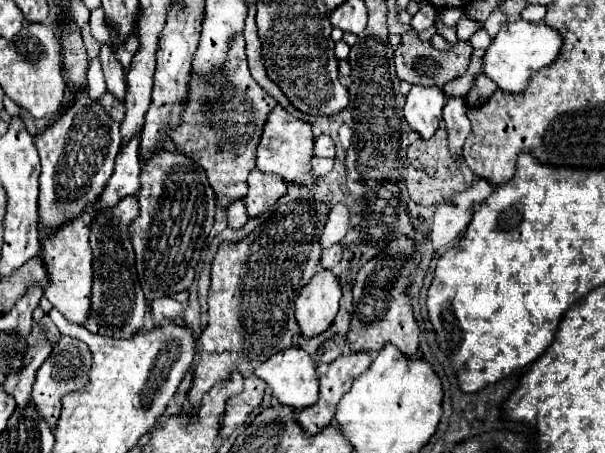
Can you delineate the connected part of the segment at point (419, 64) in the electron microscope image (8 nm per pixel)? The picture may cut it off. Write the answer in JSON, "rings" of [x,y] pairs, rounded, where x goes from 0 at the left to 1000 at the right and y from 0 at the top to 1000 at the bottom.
{"rings":[[[674,66],[671,75],[664,75],[664,88],[651,115],[655,163],[661,177],[671,177],[678,185],[731,194],[734,185],[740,185],[744,177],[754,177],[757,168],[764,168],[774,155],[777,119],[780,119],[777,93],[757,88],[747,110],[721,110],[707,93],[698,93],[684,66]]]}

